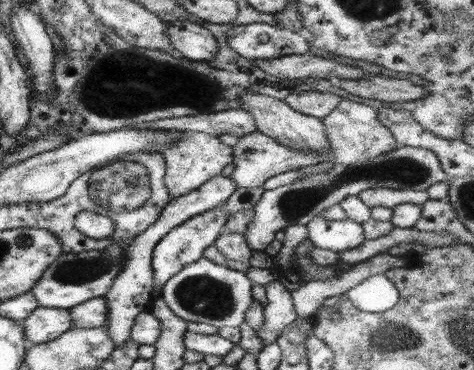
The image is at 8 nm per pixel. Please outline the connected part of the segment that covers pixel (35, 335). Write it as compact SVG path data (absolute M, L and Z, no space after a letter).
M37 306L21 321L21 325L27 342L34 345L53 340L71 329L72 318L68 310Z

